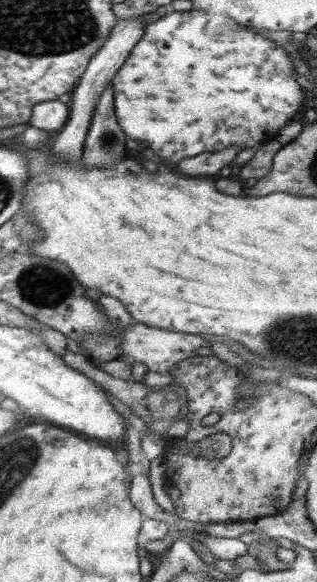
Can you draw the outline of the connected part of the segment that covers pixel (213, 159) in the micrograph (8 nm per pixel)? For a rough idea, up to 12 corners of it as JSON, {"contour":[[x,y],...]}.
{"contour":[[230,146],[205,152],[177,163],[189,177],[219,174],[231,166],[240,150]]}

